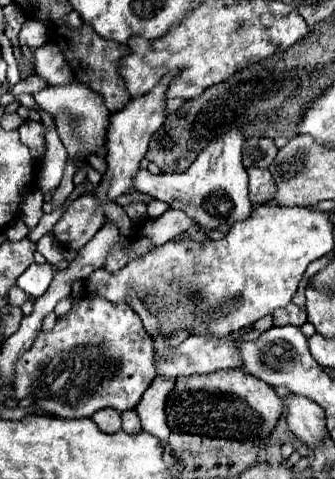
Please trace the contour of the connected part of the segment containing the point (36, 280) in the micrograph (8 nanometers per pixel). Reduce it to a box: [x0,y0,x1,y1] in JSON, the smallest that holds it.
[16,264,56,296]

